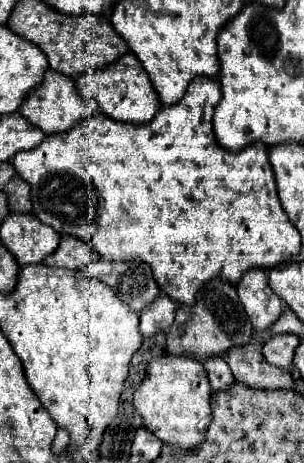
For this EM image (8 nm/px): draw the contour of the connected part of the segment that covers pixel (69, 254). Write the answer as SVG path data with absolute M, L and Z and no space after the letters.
M63 235L59 247L47 255L43 261L49 267L65 267L65 269L81 269L85 263L99 259L99 255L83 241L71 235Z

